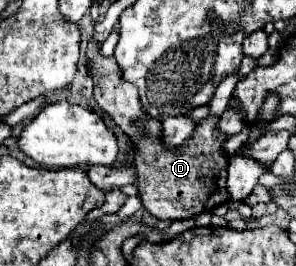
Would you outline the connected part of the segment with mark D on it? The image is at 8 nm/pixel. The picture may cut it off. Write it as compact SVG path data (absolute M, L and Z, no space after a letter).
M94 39L88 43L86 53L92 75L94 75L94 99L96 103L116 121L116 125L134 141L134 163L138 171L138 191L142 205L160 219L190 219L200 213L212 211L214 207L228 201L226 177L228 177L228 157L224 151L224 143L230 135L220 133L218 121L220 117L208 115L198 121L190 139L186 139L180 147L164 147L164 139L160 139L162 121L144 115L140 107L140 95L136 95L136 87L124 81L120 75L120 67L114 57L102 57Z

